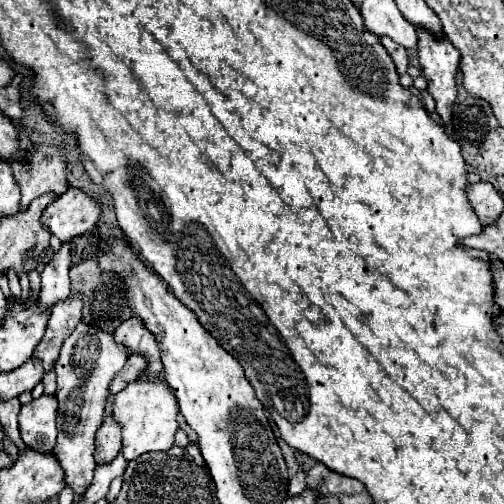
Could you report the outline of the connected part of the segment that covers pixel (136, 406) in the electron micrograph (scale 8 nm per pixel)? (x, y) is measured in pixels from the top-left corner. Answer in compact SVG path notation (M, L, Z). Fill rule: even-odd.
M162 372L158 376L142 374L134 382L130 382L122 392L114 398L112 408L114 420L122 426L122 454L126 460L134 460L152 450L166 452L174 446L174 434L178 430L178 400L174 392L168 388Z

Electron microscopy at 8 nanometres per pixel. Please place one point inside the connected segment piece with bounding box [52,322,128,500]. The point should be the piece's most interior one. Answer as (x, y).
(89, 360)

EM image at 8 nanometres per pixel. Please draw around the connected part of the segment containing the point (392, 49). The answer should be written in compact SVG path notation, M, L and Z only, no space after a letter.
M380 36L380 42L386 46L388 54L392 56L392 60L398 68L398 74L406 74L406 70L408 70L408 52L406 52L406 48L400 48L400 44L396 44L394 40L388 40L388 36Z

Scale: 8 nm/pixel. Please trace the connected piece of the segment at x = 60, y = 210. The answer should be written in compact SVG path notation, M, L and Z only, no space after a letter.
M70 186L64 194L46 206L42 222L64 242L94 230L100 216L102 204L96 198L88 196L84 190Z

